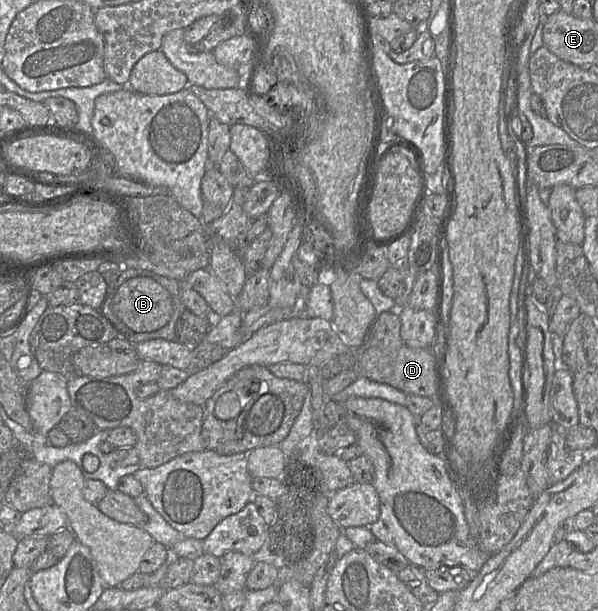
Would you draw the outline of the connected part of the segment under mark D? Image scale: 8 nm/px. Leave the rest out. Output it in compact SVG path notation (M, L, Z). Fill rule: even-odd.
M385 311L377 315L366 339L354 350L355 364L352 368L358 376L378 383L388 384L405 394L434 398L434 360L429 349L412 348L400 336L401 320L397 311Z

